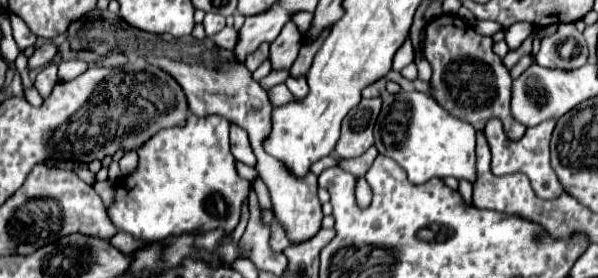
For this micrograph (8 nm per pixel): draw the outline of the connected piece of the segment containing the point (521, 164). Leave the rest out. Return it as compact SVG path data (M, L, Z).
M499 119L487 121L485 137L487 137L487 143L489 143L491 153L493 153L491 171L495 175L499 175L499 177L511 175L511 173L525 173L529 177L529 183L531 183L531 187L533 187L533 191L535 191L535 195L539 199L555 199L555 197L559 197L563 193L563 187L559 185L557 175L549 165L549 139L551 139L553 127L555 127L555 121L545 121L545 123L537 125L537 127L527 129L523 139L509 141L505 137L505 133L503 133L503 127L501 127Z

